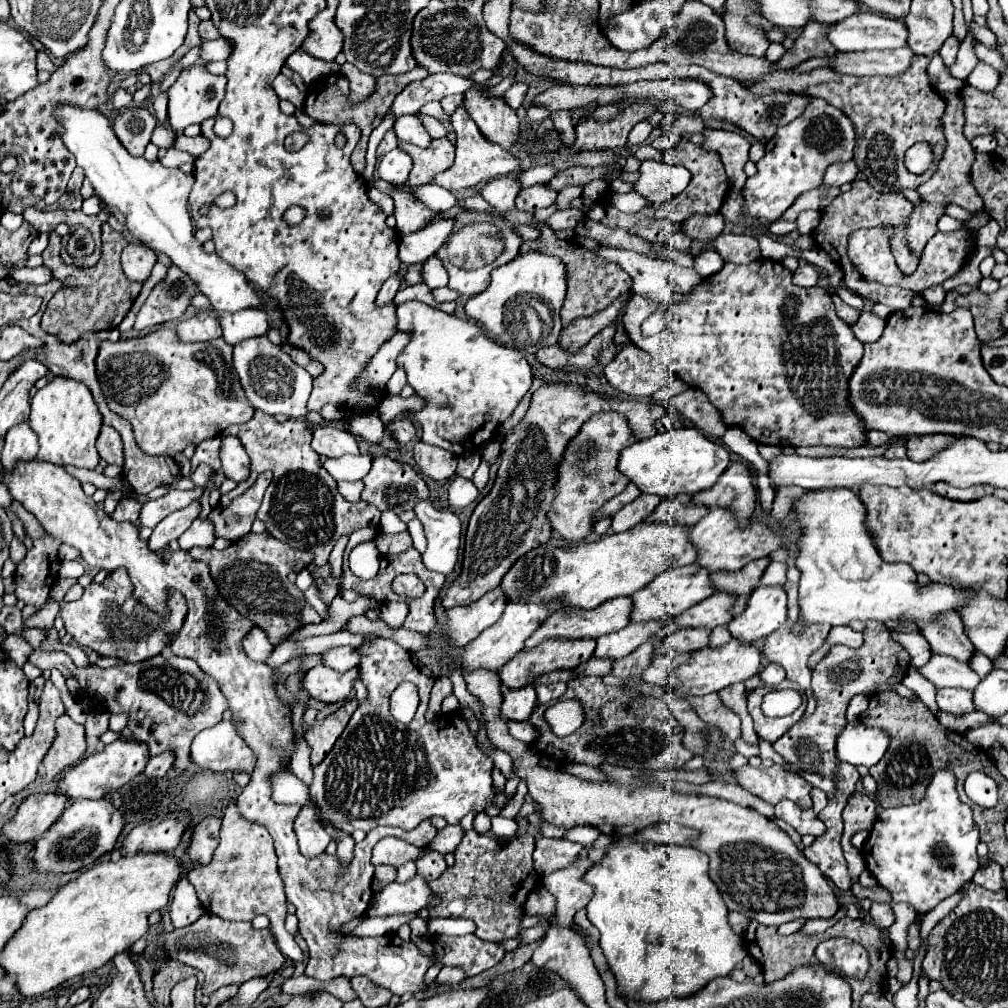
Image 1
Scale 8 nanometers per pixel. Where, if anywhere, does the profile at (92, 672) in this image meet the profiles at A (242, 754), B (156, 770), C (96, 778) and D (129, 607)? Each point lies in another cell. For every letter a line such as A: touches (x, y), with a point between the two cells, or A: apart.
A: touches (195, 737)
B: touches (164, 752)
C: touches (143, 743)
D: touches (143, 660)

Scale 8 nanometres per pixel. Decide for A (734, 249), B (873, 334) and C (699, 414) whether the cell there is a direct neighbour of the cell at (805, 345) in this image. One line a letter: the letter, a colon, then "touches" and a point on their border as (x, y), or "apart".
A: touches (743, 263)
B: touches (855, 335)
C: touches (711, 404)

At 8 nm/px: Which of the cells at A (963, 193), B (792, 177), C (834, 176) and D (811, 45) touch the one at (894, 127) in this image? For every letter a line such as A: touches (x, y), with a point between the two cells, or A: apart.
A: touches (944, 142)
B: touches (844, 115)
C: touches (857, 164)
D: touches (784, 70)

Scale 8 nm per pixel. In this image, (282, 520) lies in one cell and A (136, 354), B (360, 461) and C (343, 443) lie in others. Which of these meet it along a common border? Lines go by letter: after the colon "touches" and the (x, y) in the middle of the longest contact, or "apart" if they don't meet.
A: touches (238, 423)
B: touches (329, 473)
C: touches (311, 445)

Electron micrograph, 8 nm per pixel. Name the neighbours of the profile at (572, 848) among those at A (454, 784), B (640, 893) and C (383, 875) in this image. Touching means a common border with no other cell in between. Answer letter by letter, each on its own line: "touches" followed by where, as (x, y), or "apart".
A: apart
B: apart
C: apart

